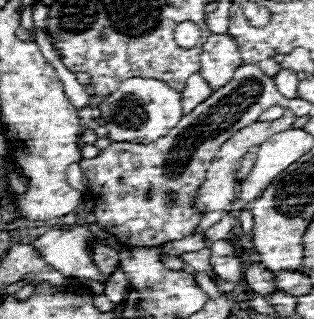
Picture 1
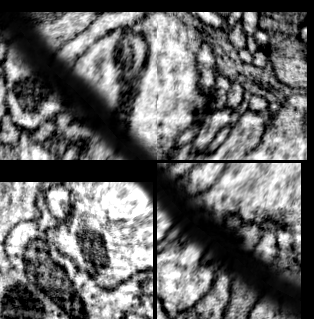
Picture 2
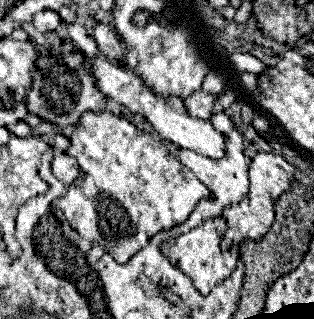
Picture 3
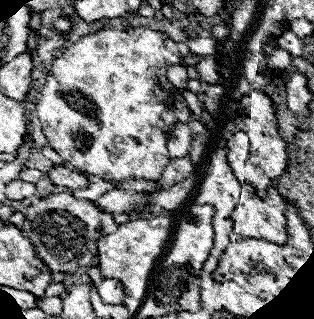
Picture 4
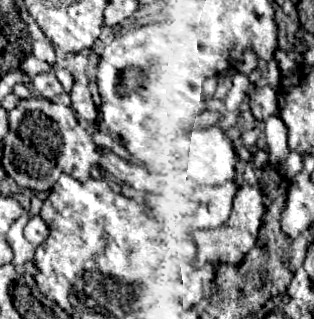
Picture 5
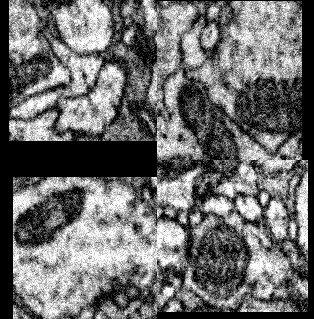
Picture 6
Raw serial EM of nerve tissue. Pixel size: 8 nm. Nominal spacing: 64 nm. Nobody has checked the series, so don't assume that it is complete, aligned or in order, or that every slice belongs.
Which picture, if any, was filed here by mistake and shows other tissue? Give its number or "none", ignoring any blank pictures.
1

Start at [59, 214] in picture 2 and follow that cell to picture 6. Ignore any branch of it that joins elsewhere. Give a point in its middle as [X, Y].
[211, 35]

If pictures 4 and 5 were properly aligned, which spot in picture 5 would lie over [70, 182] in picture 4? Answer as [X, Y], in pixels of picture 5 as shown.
[83, 112]

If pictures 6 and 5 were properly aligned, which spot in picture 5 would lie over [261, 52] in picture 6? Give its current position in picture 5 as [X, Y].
[84, 241]

